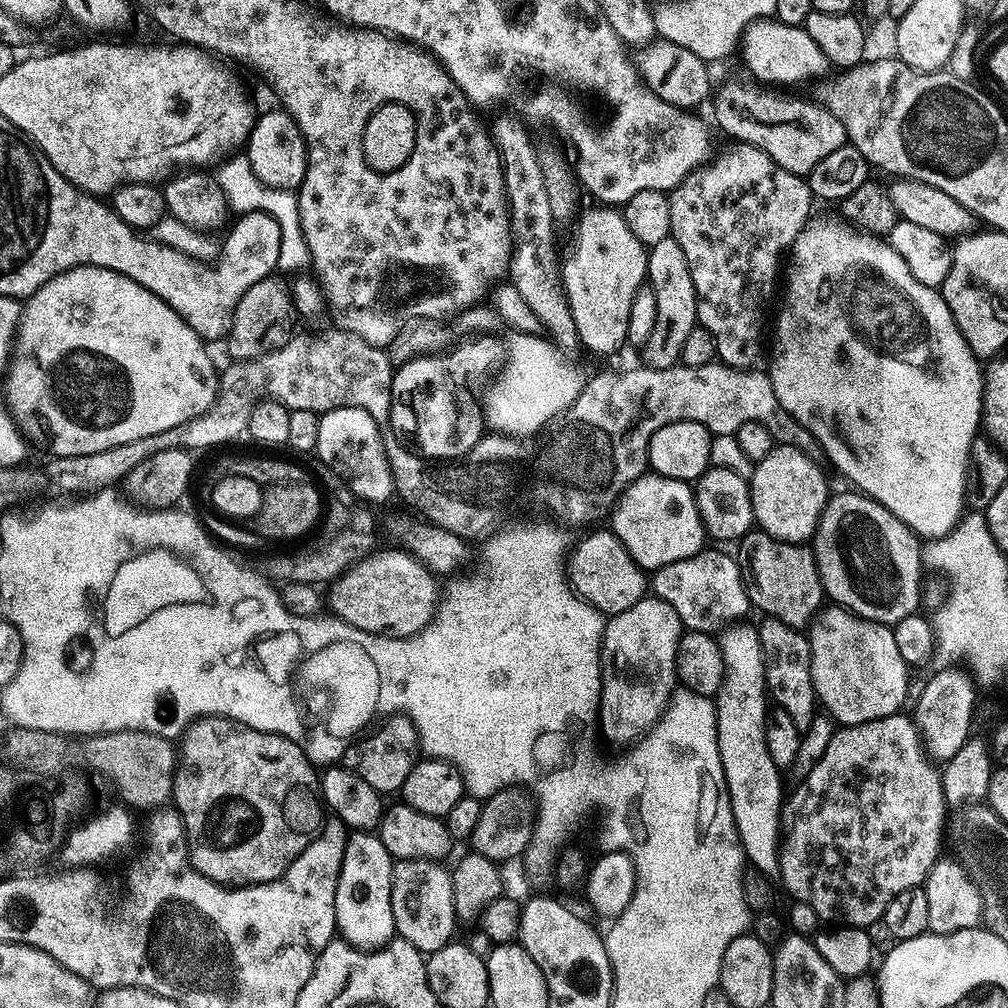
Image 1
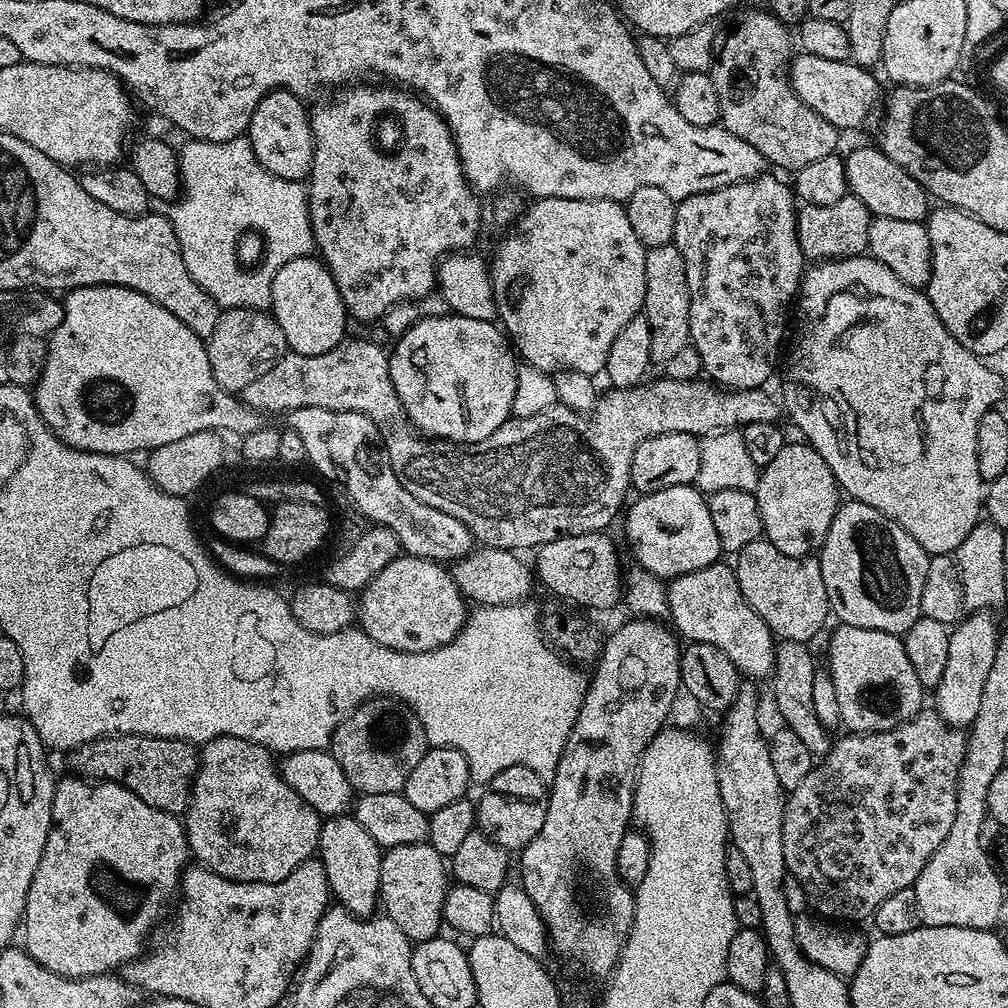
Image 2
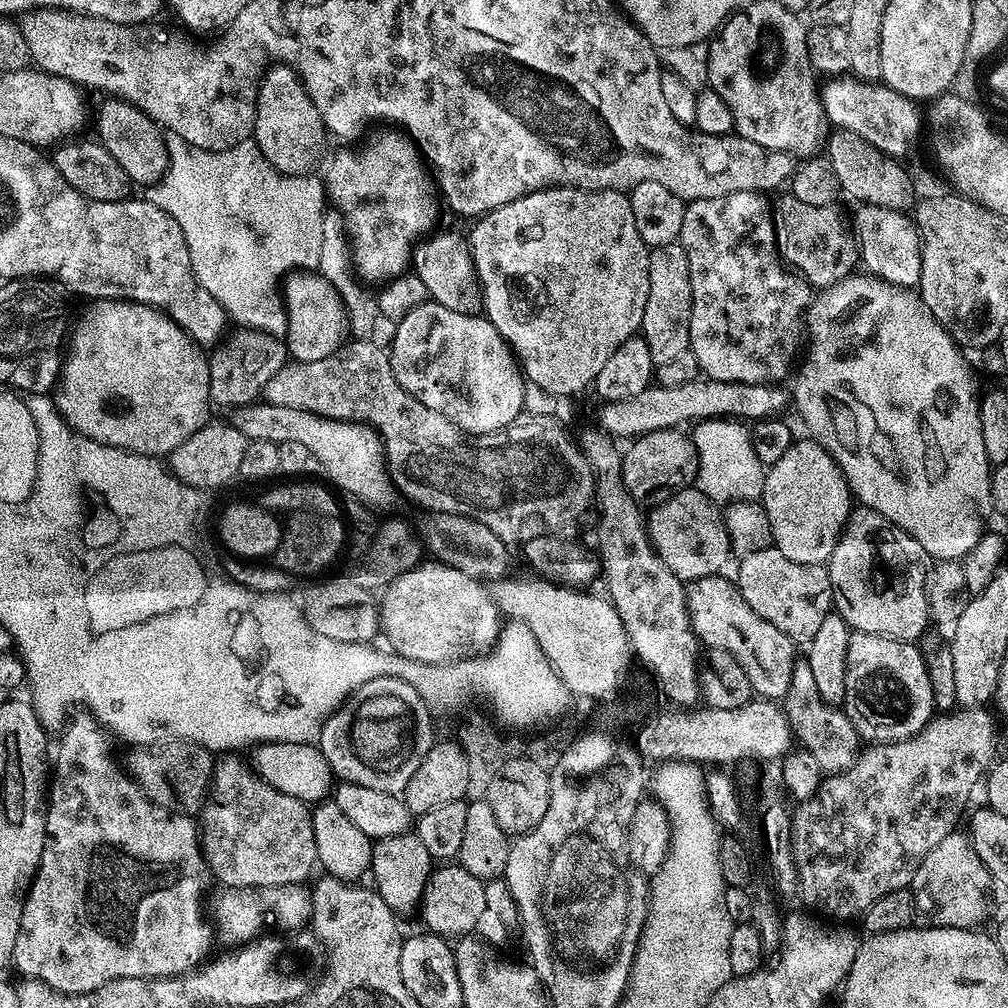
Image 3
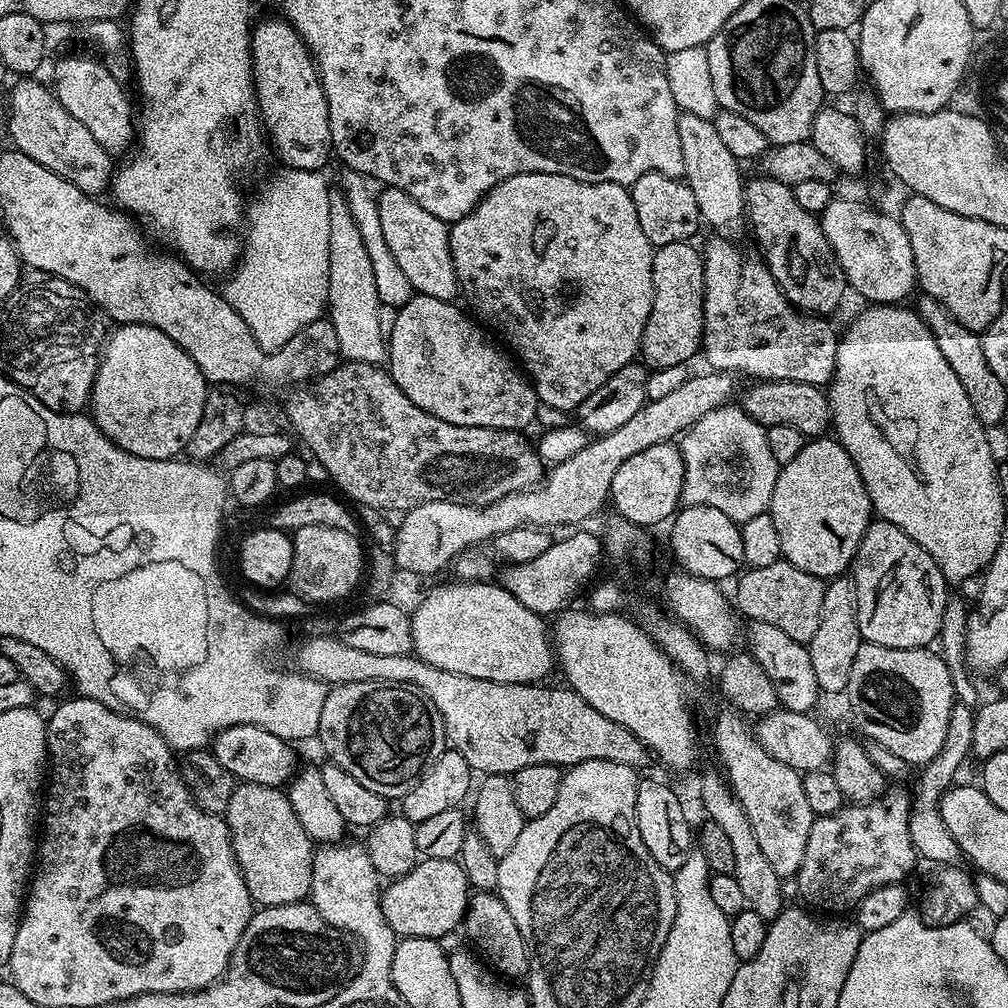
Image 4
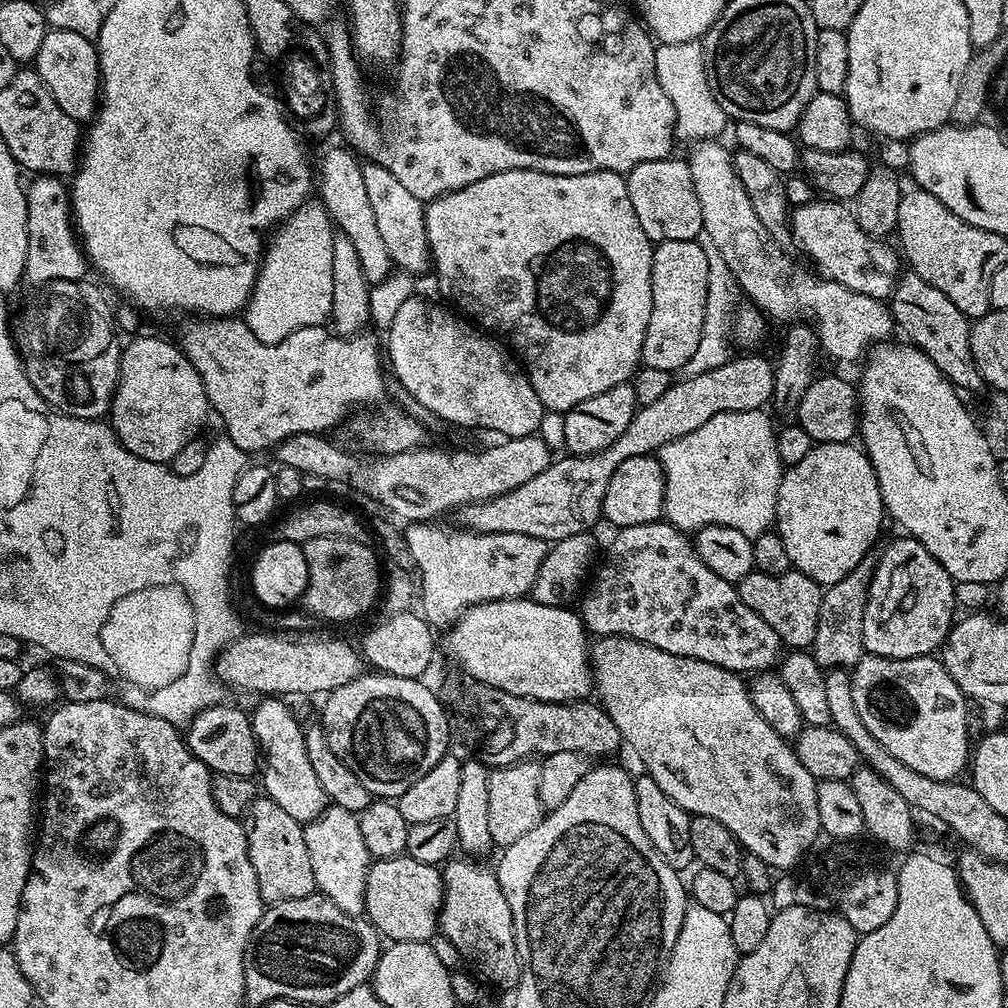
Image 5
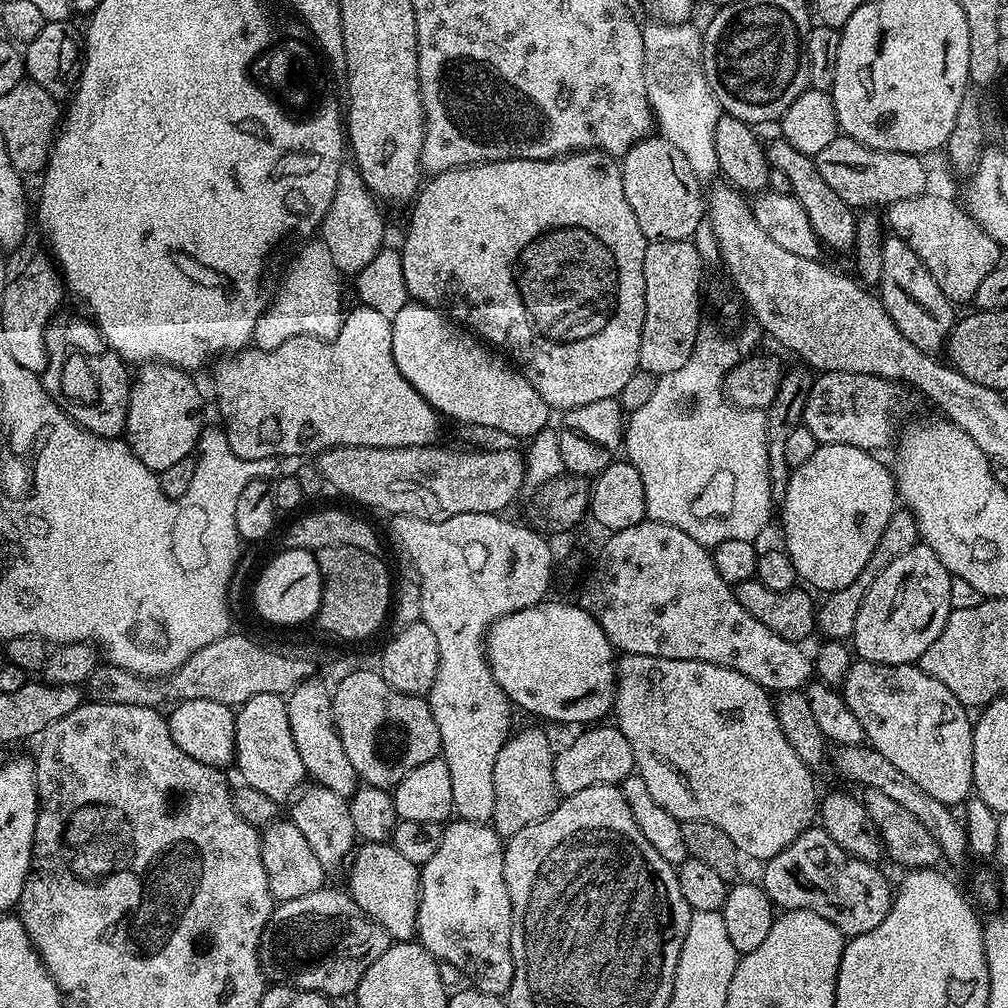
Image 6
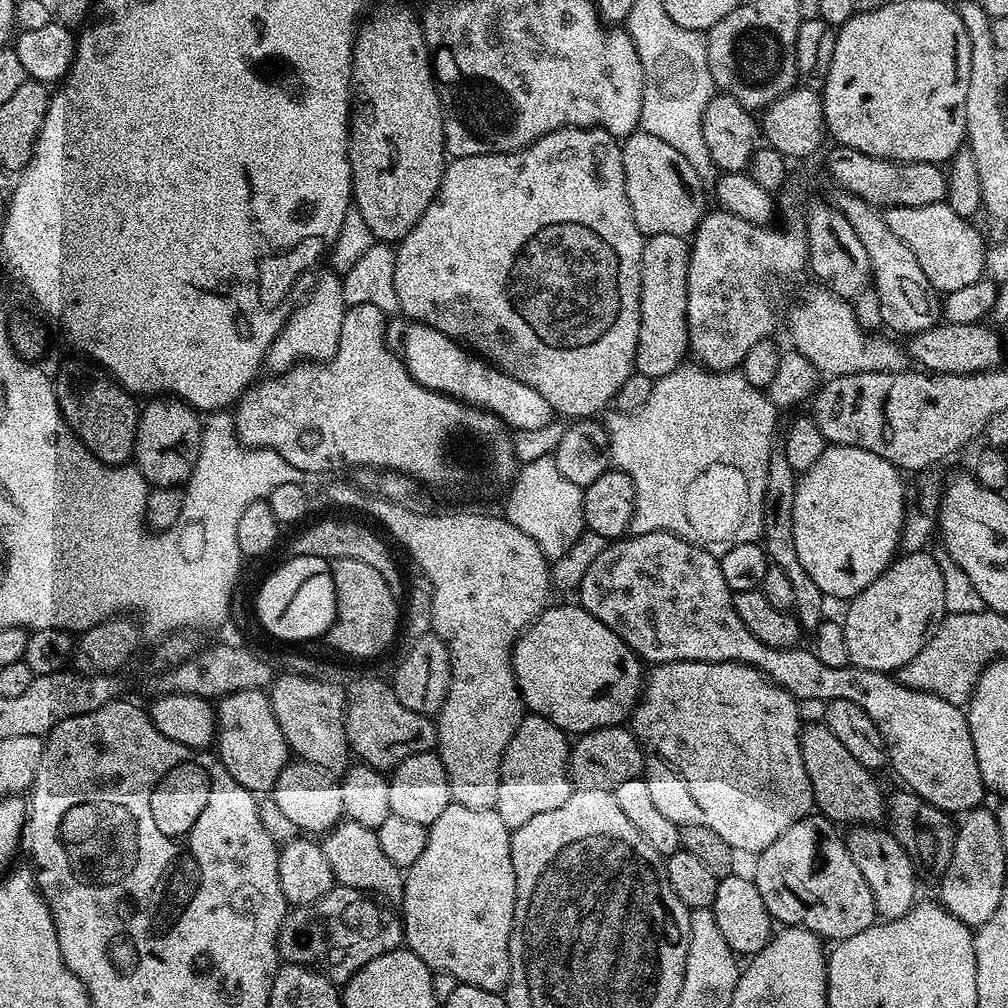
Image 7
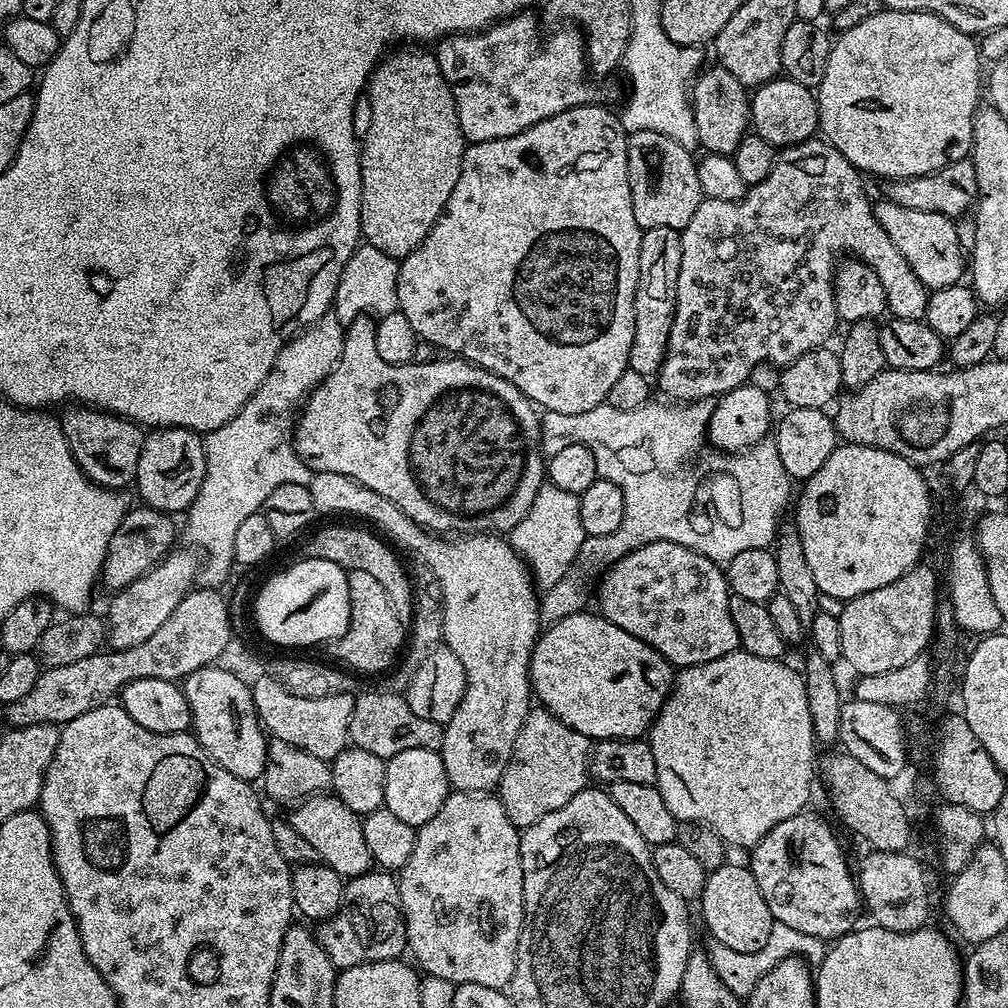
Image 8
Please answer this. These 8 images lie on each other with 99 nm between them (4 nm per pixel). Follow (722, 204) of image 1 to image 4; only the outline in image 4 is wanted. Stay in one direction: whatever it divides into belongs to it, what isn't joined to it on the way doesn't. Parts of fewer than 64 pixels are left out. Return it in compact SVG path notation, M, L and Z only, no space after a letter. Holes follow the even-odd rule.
M712 238L716 240L712 240L709 242L708 245L703 245L702 248L702 255L704 257L704 338L702 341L702 356L705 356L706 359L708 359L707 367L709 369L718 371L718 372L730 372L733 374L739 374L741 377L744 376L756 376L752 377L755 378L757 381L763 382L766 380L793 380L794 382L806 382L807 384L815 384L817 386L827 386L832 383L835 374L836 374L836 359L838 358L838 346L840 345L840 336L838 335L838 332L835 332L834 329L832 329L832 320L822 317L822 316L813 316L811 314L805 314L800 311L799 308L794 307L793 304L791 304L790 301L786 298L786 294L782 294L782 290L778 286L778 282L775 280L775 278L770 274L770 270L768 269L767 264L764 263L763 259L759 255L751 256L748 252L743 252L742 249L739 248L738 245L735 244L735 239L732 238Z

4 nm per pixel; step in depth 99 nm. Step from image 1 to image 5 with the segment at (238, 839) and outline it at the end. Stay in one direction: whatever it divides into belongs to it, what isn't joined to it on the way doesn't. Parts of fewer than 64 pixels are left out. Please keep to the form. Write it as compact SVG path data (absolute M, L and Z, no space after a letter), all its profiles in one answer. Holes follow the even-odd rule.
M266 794L261 795L246 813L248 853L254 862L254 874L258 874L258 886L265 905L286 902L294 898L306 898L317 891L314 870L310 870L310 854L306 854L306 838L303 827L278 802Z

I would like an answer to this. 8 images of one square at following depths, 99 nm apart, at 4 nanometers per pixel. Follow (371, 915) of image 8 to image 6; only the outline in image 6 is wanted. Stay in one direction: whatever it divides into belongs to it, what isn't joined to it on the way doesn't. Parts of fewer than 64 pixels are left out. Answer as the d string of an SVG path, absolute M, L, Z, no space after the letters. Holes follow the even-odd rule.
M331 886L314 890L314 894L306 894L302 898L279 901L272 909L272 917L266 922L260 939L260 966L264 969L265 977L269 981L290 984L293 988L320 992L323 996L351 997L356 991L362 974L387 950L390 943L388 932L378 926L362 909L358 902L354 902L347 891Z

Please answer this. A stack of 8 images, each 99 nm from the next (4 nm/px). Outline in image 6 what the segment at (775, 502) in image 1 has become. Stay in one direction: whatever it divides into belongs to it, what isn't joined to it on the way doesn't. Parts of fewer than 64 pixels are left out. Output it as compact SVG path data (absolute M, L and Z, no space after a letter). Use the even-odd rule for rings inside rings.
M821 444L808 464L789 474L782 504L778 506L780 522L784 525L782 547L791 555L799 579L817 588L820 594L842 590L842 586L850 586L862 574L866 562L870 562L870 554L874 554L874 546L878 546L878 538L882 538L882 530L886 530L886 522L890 522L890 514L898 507L893 473L889 465L887 468L876 458L858 446Z

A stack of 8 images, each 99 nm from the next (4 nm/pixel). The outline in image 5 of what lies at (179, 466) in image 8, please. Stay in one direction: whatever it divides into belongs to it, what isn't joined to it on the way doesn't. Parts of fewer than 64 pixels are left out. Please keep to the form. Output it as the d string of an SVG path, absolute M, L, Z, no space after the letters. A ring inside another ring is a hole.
M140 336L125 346L120 356L120 381L116 384L116 393L110 396L110 427L120 439L120 445L130 450L130 454L150 462L168 464L174 454L186 446L186 442L201 435L200 423L204 420L204 408L206 412L202 378L198 378L198 370L194 370L194 366L173 341L171 344L156 336Z

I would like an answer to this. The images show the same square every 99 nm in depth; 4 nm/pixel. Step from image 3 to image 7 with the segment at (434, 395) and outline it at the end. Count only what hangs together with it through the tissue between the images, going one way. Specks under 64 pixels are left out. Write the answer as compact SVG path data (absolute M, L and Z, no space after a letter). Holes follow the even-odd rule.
M415 322L407 326L409 328L404 332L402 359L409 374L422 386L432 392L452 396L462 404L471 404L473 408L493 412L512 430L542 430L542 426L553 423L554 413L550 402L546 402L546 398L542 398L542 394L538 394L534 386L518 382L518 378L506 374L495 364L488 363L461 341L451 340L449 336L442 334L442 330L434 330L434 326Z

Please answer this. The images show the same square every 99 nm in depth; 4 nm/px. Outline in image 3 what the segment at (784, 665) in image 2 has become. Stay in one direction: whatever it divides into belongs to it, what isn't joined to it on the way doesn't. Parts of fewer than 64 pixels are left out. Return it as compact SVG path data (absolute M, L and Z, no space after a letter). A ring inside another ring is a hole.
M799 659L790 680L788 693L782 701L788 721L792 723L795 735L802 743L803 751L814 754L818 766L822 766L825 774L845 772L856 763L862 752L862 741L856 733L856 727L844 713L843 707L828 704L818 694L818 685L814 682L814 674L810 671L807 659Z

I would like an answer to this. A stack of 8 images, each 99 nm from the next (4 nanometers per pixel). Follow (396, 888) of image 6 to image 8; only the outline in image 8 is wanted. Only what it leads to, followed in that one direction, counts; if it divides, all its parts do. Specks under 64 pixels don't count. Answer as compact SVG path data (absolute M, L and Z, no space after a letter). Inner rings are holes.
M335 794L309 796L299 801L291 812L290 823L294 830L298 830L298 834L302 834L302 838L306 838L310 846L314 846L317 857L340 876L361 876L373 867L372 855L366 846L366 837L362 834L363 819Z

